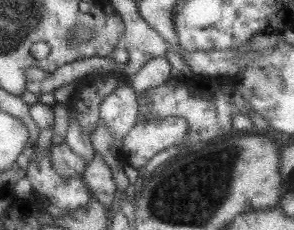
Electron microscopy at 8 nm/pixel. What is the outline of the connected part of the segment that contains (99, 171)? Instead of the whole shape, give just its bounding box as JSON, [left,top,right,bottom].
[82,155,118,209]

